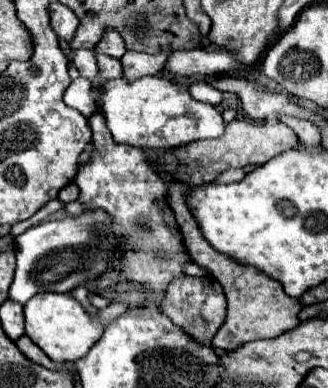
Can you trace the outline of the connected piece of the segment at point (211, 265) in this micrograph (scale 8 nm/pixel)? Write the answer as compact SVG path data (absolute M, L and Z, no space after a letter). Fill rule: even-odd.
M176 184L170 188L170 208L176 214L176 222L180 226L182 238L184 238L184 246L188 250L188 256L194 264L198 264L200 268L208 270L224 288L224 294L228 298L228 316L224 320L224 324L220 326L218 334L214 336L212 344L214 348L222 348L222 350L236 350L242 344L250 342L250 340L268 340L268 338L276 338L280 334L284 334L286 330L292 330L294 326L300 324L298 312L304 308L298 300L290 298L280 282L260 274L256 268L252 266L244 266L244 264L234 264L236 260L216 252L200 234L200 228L196 224L194 218L190 218L190 210L186 206L186 192L188 188L182 184Z

